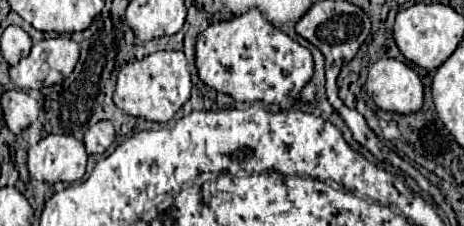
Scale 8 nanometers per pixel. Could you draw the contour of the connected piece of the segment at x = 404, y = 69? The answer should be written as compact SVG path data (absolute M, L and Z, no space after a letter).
M396 58L378 60L368 74L366 92L386 112L412 114L422 108L424 86L418 74Z

